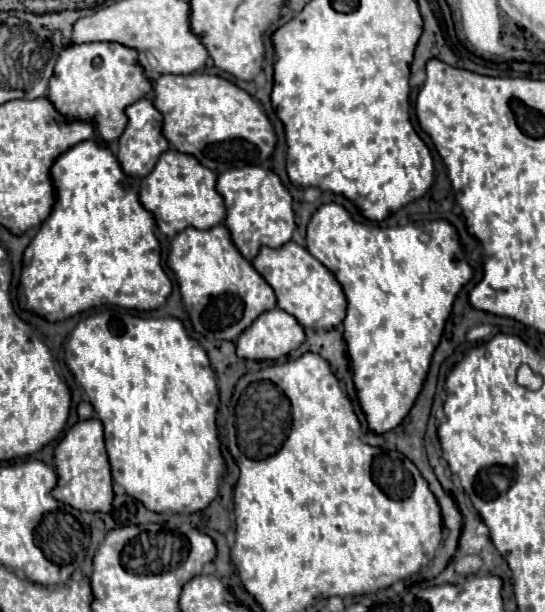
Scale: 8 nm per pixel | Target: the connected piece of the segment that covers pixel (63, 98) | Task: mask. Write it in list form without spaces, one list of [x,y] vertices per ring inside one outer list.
[[[90,42],[68,44],[62,48],[50,78],[48,98],[68,120],[90,120],[96,126],[98,138],[104,144],[112,144],[126,128],[126,106],[148,96],[150,92],[152,82],[146,78],[144,68],[138,64],[138,50],[118,42]]]

